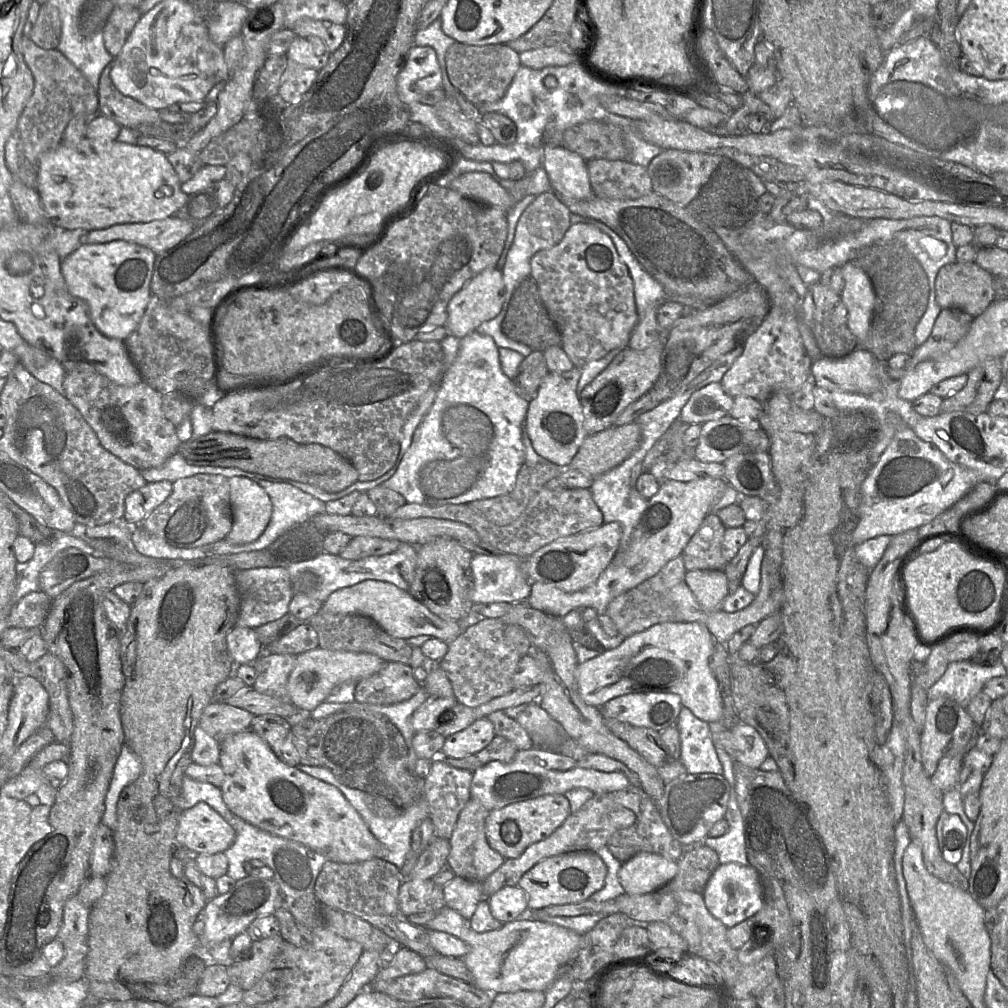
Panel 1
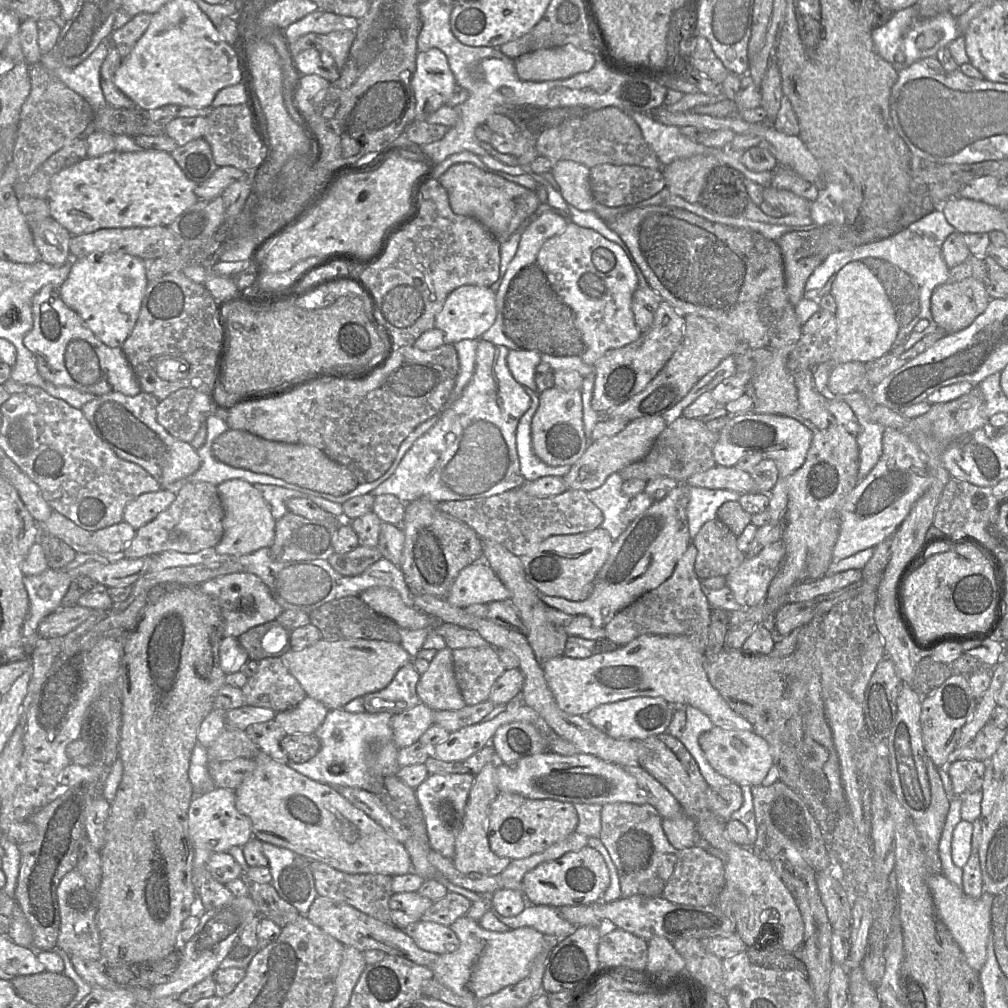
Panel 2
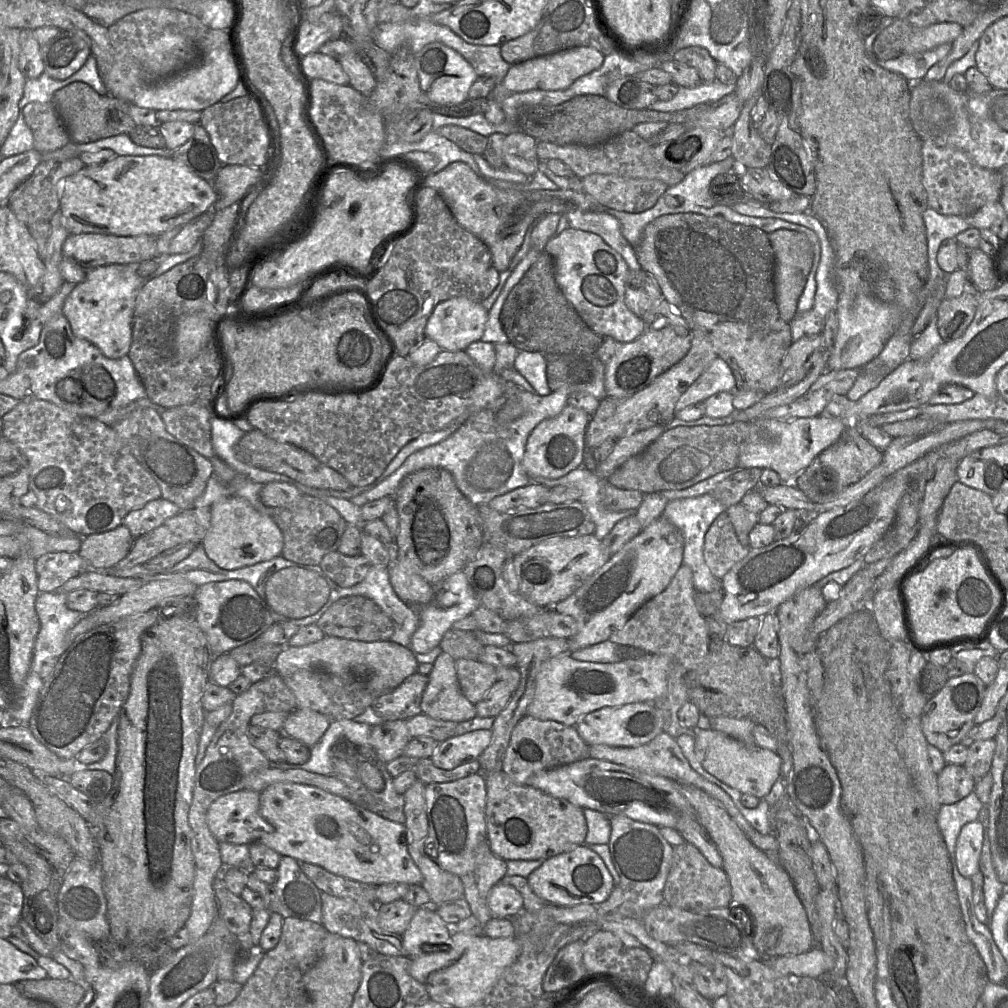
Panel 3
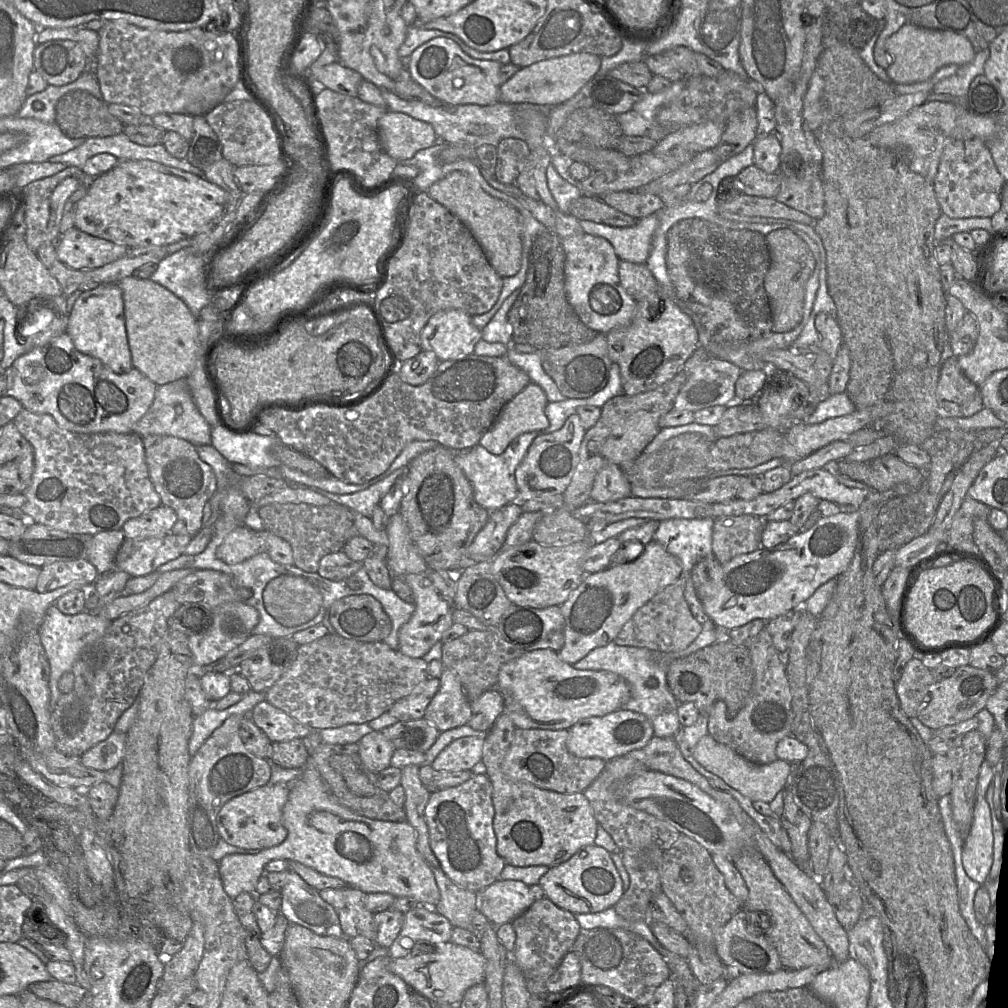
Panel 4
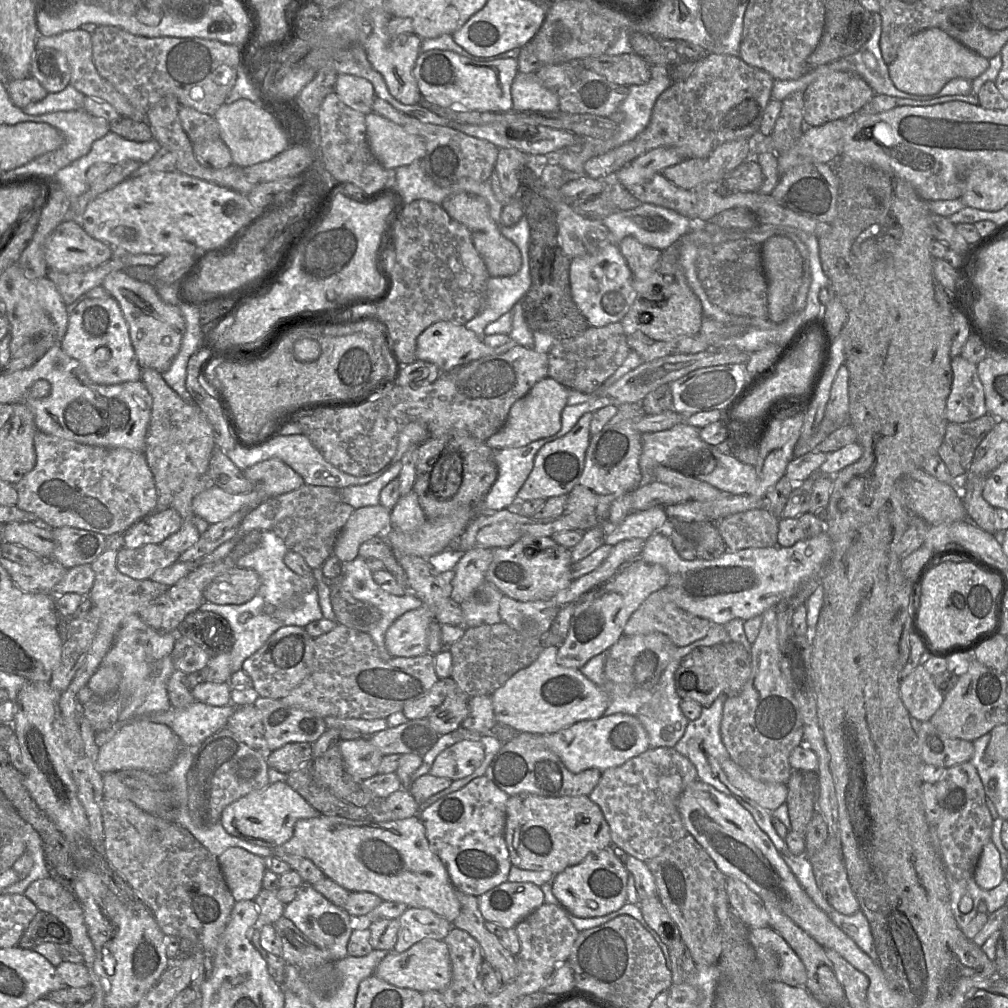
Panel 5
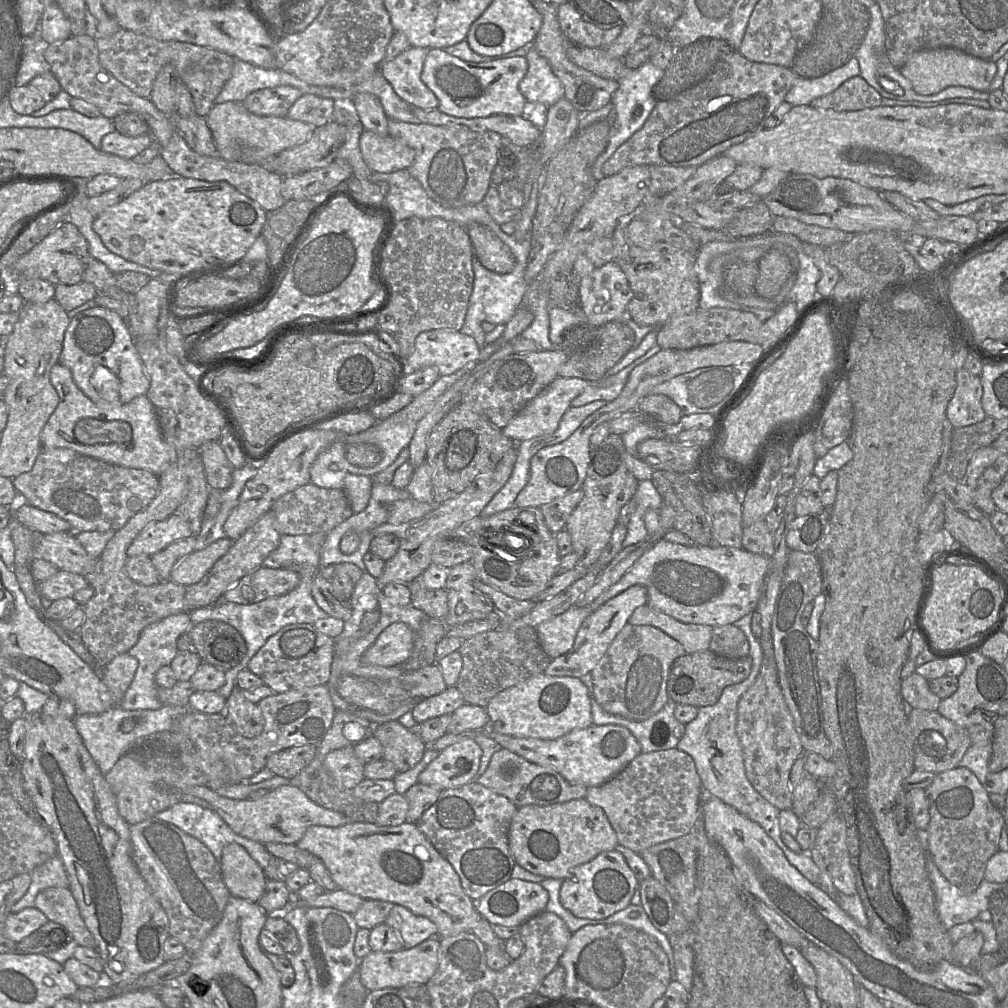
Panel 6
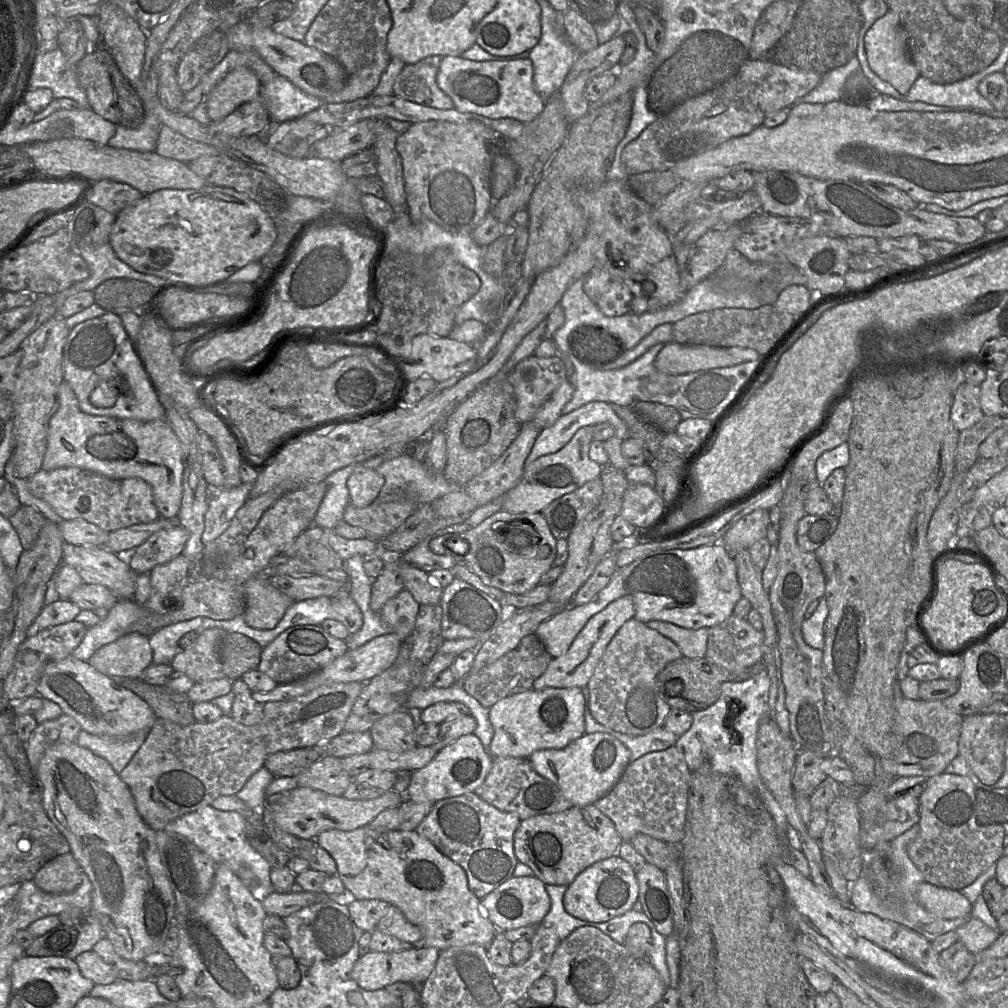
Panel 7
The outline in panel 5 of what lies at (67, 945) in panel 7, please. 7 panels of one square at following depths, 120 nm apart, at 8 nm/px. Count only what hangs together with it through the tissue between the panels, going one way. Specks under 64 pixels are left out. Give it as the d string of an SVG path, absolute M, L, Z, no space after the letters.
M39 910L25 929L19 946L24 949L42 943L69 943L70 931L65 924L51 913Z

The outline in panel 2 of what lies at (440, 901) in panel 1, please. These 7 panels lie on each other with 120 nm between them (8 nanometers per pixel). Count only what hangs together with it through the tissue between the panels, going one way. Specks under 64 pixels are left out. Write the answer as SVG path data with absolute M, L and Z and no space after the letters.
M418 892L392 894L389 899L391 922L401 930L409 930L433 903Z

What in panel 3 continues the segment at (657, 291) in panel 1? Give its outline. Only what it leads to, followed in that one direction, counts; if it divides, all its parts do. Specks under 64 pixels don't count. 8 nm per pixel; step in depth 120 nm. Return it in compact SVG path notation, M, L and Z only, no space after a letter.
M571 209L566 213L569 227L598 234L610 247L625 260L630 270L641 269L635 248L621 232L617 218L601 211L583 211Z

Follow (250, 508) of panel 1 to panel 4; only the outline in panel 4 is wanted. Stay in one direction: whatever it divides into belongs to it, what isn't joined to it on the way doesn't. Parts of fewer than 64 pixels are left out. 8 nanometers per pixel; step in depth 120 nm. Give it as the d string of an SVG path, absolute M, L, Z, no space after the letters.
M240 525L226 535L216 556L227 564L237 564L261 552L266 552L278 564L294 565L288 542L265 529L252 530L246 525Z

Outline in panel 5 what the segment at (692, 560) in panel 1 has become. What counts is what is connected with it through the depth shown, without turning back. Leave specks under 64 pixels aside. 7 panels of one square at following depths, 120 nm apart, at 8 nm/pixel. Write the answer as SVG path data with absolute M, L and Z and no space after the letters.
M765 508L737 513L715 523L728 551L777 545L779 519Z

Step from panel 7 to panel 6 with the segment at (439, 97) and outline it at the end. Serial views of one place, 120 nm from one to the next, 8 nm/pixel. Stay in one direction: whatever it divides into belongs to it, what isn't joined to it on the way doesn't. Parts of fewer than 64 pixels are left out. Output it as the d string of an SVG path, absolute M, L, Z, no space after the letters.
M409 47L393 60L383 61L379 66L384 78L401 99L412 107L424 110L439 107L438 98L421 80L421 73L429 50Z

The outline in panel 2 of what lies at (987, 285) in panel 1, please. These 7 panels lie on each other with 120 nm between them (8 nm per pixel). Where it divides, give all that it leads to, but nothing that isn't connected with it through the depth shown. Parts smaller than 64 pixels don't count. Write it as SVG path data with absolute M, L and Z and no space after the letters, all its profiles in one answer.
M970 276L938 286L931 296L931 313L940 330L954 333L971 325L989 301L985 285Z

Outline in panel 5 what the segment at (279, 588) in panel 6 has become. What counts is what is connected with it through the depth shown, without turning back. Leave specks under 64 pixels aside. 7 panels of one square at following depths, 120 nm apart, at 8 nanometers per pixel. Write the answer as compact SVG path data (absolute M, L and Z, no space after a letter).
M234 568L210 582L203 592L204 602L241 605L251 601L260 587L259 575L250 569Z

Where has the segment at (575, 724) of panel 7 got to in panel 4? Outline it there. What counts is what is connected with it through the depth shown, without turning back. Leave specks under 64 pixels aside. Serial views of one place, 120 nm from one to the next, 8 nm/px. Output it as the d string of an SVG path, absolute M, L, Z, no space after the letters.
M551 649L526 651L505 663L496 688L504 699L504 713L516 728L522 729L570 729L582 719L621 709L631 696L629 683L616 673L576 669Z

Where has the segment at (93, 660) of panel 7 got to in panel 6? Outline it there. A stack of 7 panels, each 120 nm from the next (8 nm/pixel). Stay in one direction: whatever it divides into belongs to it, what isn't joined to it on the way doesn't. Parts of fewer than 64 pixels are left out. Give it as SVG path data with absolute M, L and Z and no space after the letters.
M125 652L117 655L101 670L101 678L110 692L114 706L124 697L135 676L138 664L135 657Z

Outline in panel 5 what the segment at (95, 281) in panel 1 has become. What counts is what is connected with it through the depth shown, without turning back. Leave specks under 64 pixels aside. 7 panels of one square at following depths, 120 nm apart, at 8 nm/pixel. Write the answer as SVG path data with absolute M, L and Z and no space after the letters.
M112 296L87 298L77 305L69 315L61 348L79 361L90 380L96 384L113 385L141 380L141 367L130 340L127 322Z

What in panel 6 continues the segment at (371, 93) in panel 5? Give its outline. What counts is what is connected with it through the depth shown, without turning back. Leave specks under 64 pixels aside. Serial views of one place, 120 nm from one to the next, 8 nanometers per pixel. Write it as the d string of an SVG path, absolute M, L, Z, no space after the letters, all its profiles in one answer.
M361 92L352 98L352 102L364 130L372 131L380 136L389 135L389 119L380 100L375 95Z

